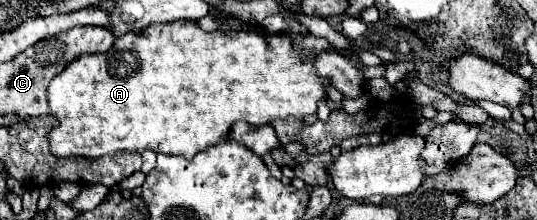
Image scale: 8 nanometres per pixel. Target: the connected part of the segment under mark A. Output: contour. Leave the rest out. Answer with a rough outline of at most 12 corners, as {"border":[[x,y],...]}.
{"border":[[127,33],[47,87],[55,157],[195,153],[327,97],[287,37]]}

